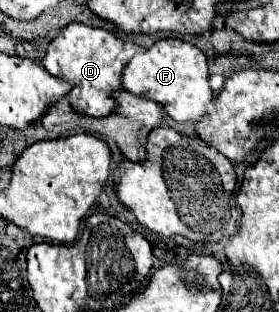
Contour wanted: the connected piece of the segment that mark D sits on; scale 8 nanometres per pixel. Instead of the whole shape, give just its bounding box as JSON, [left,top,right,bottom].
[42,22,144,118]

